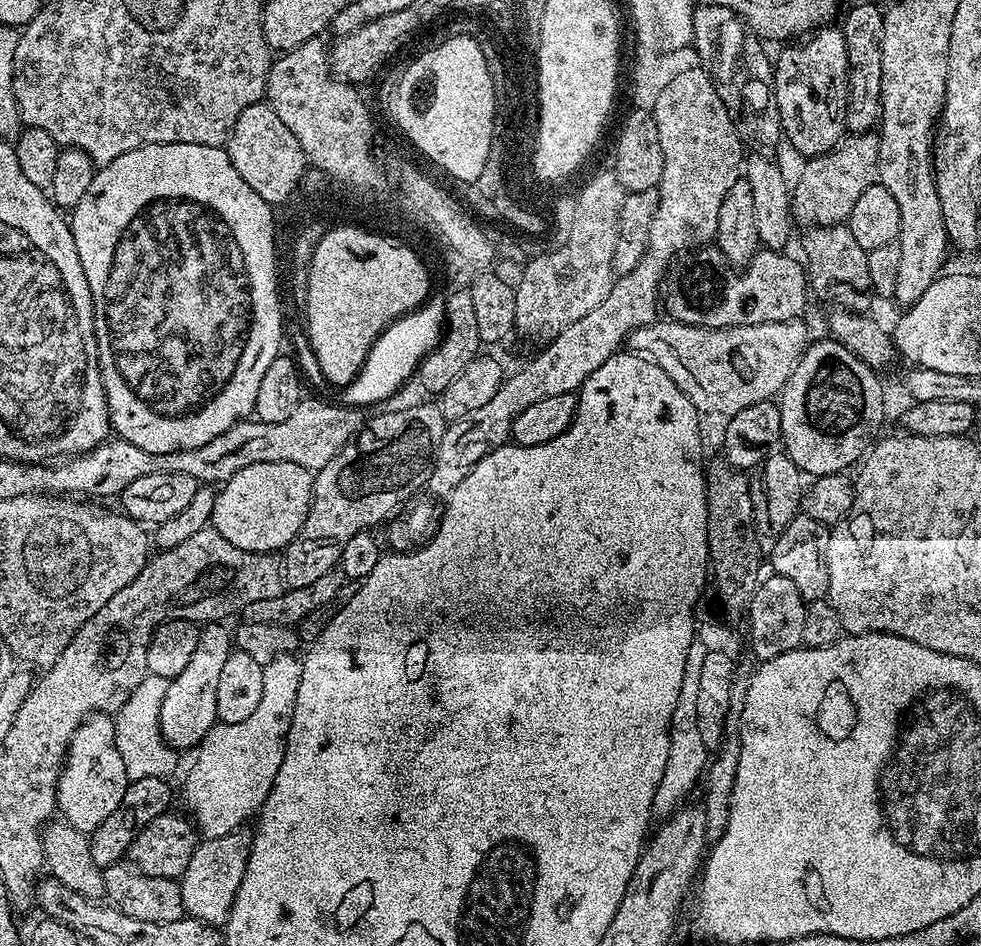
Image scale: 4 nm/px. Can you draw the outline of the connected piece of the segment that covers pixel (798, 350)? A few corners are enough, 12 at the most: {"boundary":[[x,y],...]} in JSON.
{"boundary":[[799,319],[627,336],[697,413],[779,397],[810,343]]}

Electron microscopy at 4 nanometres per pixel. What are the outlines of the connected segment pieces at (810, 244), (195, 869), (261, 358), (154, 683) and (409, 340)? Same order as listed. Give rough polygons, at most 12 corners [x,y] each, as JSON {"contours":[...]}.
{"contours":[[[847,223],[808,228],[813,293],[848,306],[871,289],[868,254]],[[244,830],[201,839],[178,878],[191,919],[223,925],[246,872]],[[223,147],[95,169],[70,227],[110,428],[194,450],[281,355]],[[147,675],[115,713],[129,781],[171,777],[160,732],[168,681]],[[429,297],[381,331],[349,407],[390,397],[443,336],[445,299]]]}

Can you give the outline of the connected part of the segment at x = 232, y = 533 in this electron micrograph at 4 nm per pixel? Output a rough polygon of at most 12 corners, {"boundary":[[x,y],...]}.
{"boundary":[[258,462],[216,492],[211,527],[279,553],[312,501],[313,473]]}

